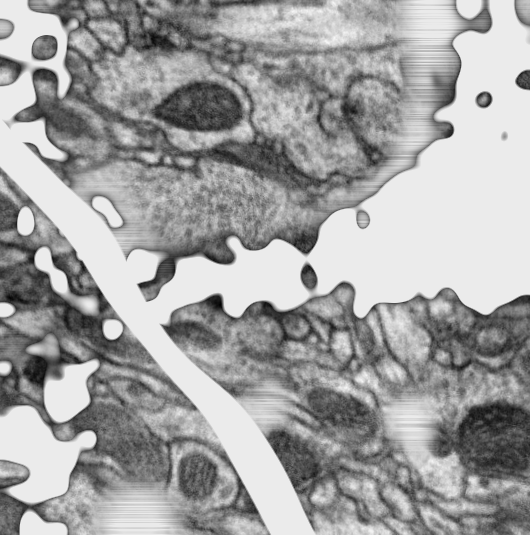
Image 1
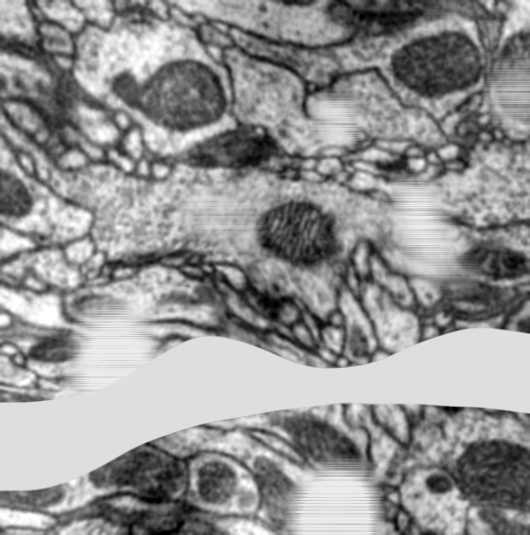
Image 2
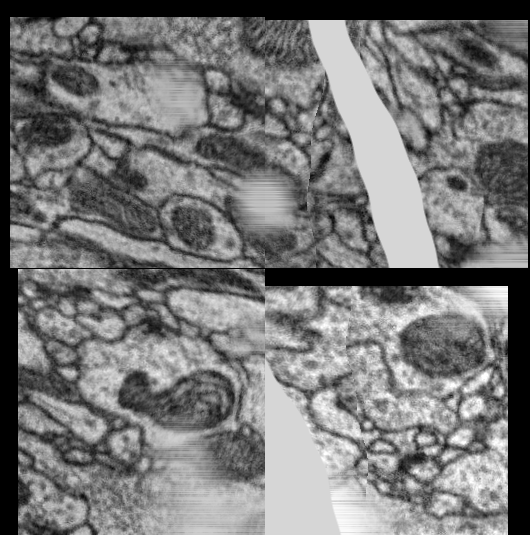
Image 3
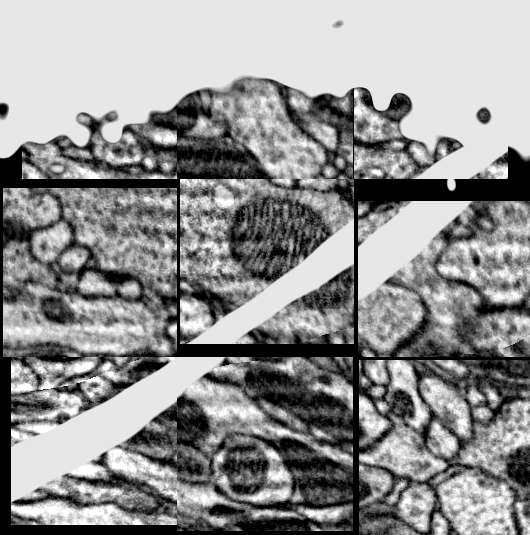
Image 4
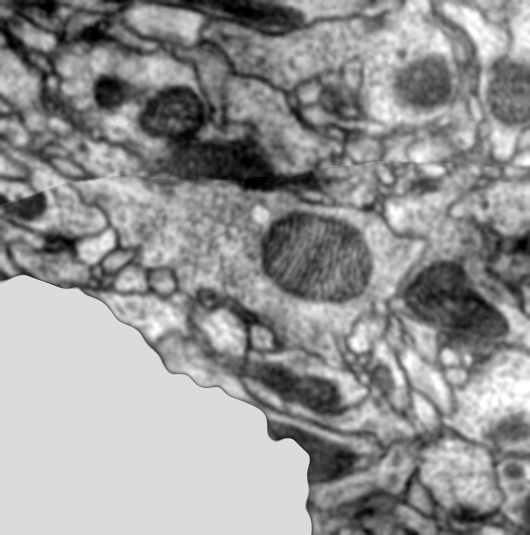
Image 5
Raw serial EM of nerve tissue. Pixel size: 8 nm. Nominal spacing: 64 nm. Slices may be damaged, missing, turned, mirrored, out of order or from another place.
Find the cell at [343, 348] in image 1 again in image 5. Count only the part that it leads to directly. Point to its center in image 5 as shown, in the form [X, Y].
[366, 330]

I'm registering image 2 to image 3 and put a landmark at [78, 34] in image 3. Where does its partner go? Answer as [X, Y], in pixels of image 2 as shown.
[84, 261]

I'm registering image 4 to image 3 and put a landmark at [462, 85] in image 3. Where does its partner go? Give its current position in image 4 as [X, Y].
[492, 389]

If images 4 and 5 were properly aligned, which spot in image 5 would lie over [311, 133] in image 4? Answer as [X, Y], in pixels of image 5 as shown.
[318, 136]

